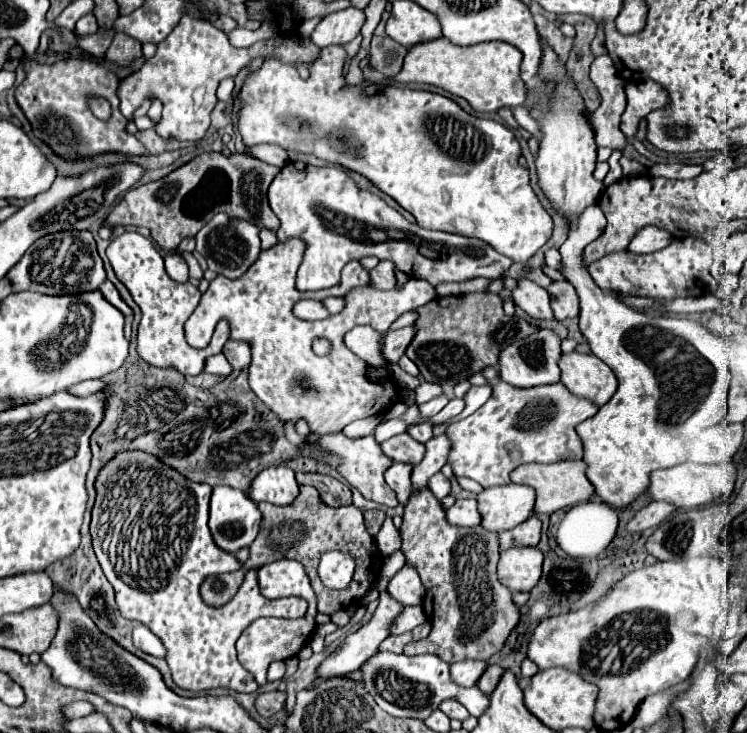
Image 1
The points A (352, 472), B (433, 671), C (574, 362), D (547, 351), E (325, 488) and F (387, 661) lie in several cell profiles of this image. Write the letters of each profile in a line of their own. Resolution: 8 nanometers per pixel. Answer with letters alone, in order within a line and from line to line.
A
B F
C
D
E

